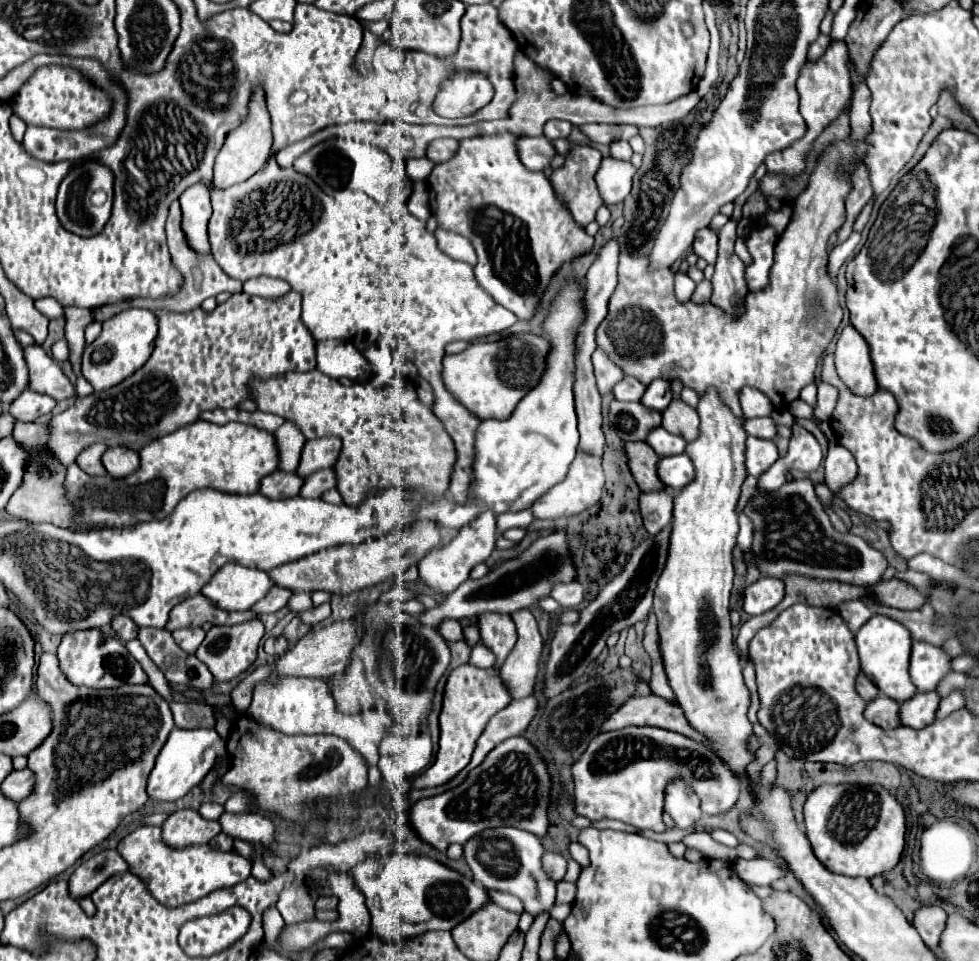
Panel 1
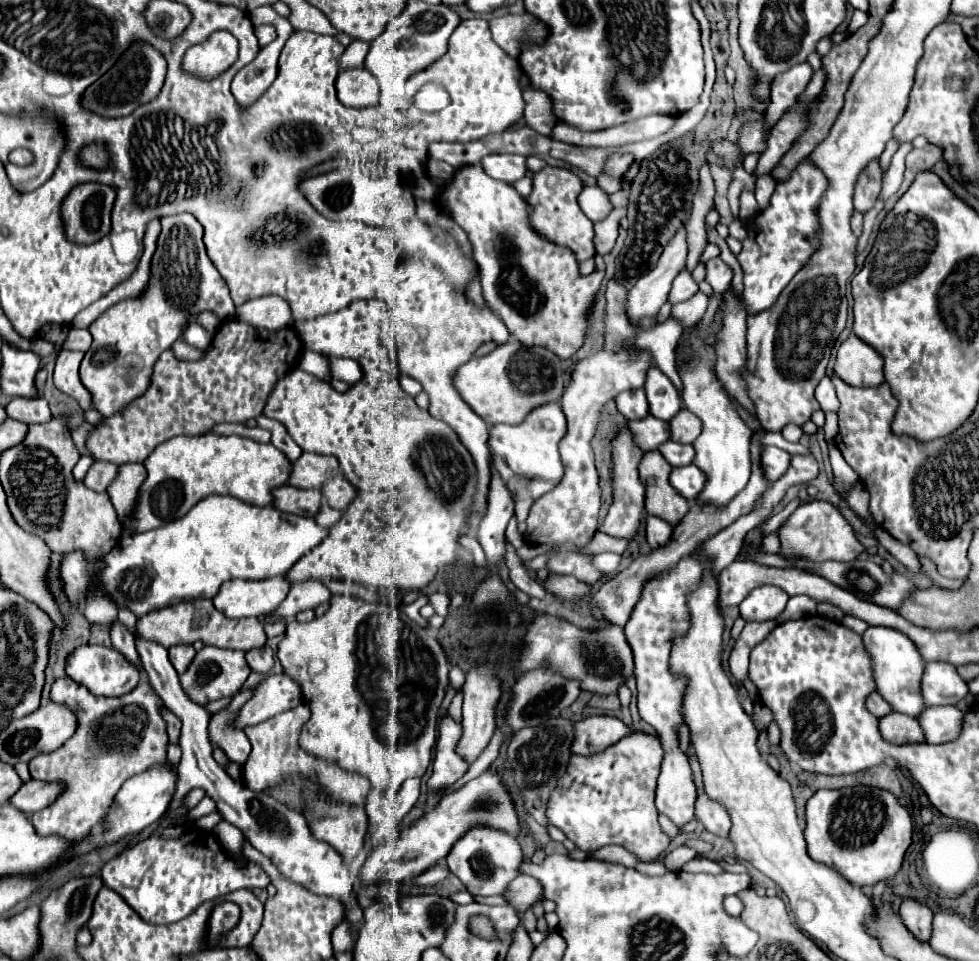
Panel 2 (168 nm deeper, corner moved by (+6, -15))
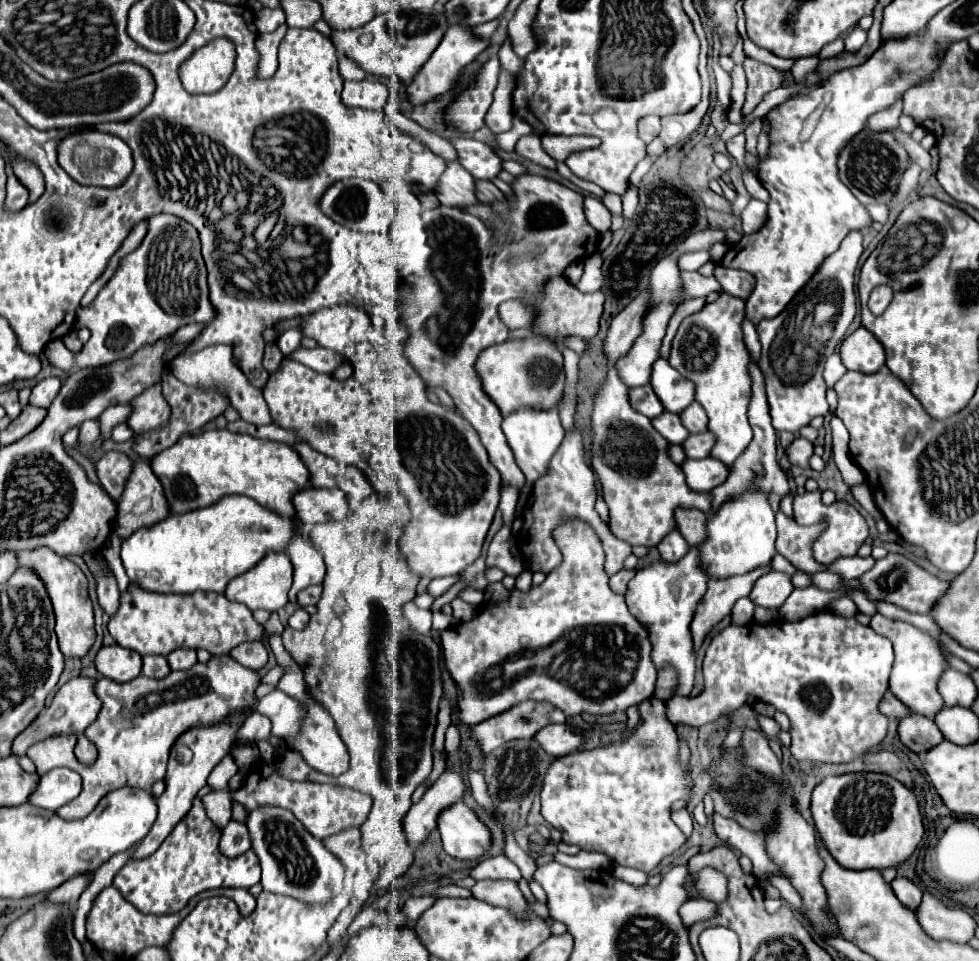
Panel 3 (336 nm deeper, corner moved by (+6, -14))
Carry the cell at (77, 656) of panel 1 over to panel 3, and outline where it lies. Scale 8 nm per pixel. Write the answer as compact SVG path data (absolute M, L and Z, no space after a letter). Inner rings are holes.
M114 644L114 646L102 646L98 650L98 654L94 656L94 666L100 672L100 676L124 684L140 674L142 658L138 652Z

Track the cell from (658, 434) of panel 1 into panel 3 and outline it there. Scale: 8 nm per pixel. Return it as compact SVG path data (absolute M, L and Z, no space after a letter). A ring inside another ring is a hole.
M710 432L690 434L686 438L686 442L682 444L686 458L706 458L710 454L712 446L714 446L714 436Z

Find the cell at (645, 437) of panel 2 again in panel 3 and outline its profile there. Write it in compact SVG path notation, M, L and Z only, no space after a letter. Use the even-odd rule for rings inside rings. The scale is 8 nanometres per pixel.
M664 412L652 420L652 426L670 442L670 444L682 444L688 438L688 430L682 426L678 414Z

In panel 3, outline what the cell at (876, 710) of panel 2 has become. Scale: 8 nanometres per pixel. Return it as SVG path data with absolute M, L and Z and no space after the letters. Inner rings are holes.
M886 692L886 694L882 696L878 708L880 708L880 712L882 712L884 716L888 716L888 718L898 718L898 720L910 714L910 710L908 710L894 694L890 694L890 692Z

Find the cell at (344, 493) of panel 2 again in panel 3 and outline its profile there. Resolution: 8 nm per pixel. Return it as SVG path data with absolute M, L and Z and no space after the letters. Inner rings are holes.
M352 466L352 472L346 474L346 476L340 480L338 486L340 486L340 490L344 490L348 502L350 502L350 500L360 502L360 500L364 500L364 498L368 498L368 496L372 494L372 486L368 484L366 476L364 476L358 468L354 468L354 466Z

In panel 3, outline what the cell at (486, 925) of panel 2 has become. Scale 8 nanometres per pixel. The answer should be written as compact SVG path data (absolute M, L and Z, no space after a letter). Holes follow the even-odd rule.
M478 880L472 888L472 896L492 906L502 906L518 916L532 912L530 904L518 888L518 882L512 880Z

